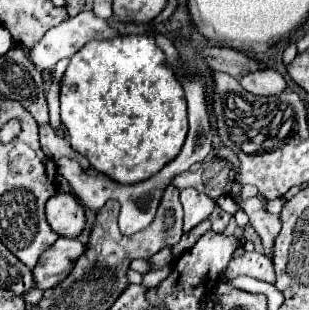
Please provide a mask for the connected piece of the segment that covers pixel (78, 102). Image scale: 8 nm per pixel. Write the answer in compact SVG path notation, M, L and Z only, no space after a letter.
M119 36L119 38L113 38L113 40L91 40L87 42L69 62L65 74L63 74L63 82L61 82L61 122L65 124L67 132L69 132L69 142L71 146L83 154L89 164L107 174L111 180L119 182L119 184L135 184L135 182L143 182L143 180L149 180L151 176L155 176L165 164L169 164L173 158L177 158L177 154L181 152L183 144L185 144L185 138L187 138L187 100L185 100L185 92L181 88L181 84L177 82L173 70L171 70L171 64L167 62L163 50L155 44L153 36Z

